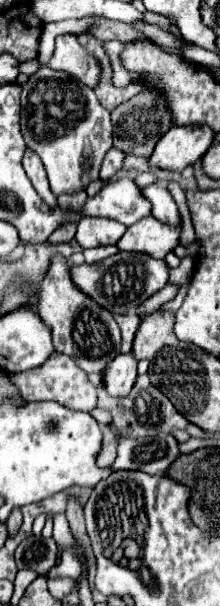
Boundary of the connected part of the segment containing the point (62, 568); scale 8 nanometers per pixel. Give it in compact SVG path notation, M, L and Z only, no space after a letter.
M64 550L64 552L62 552L62 558L60 558L60 564L56 564L56 566L48 572L48 576L50 576L50 578L64 578L64 576L68 576L68 578L78 578L80 572L82 572L82 568L80 568L78 558L76 558L72 552Z

